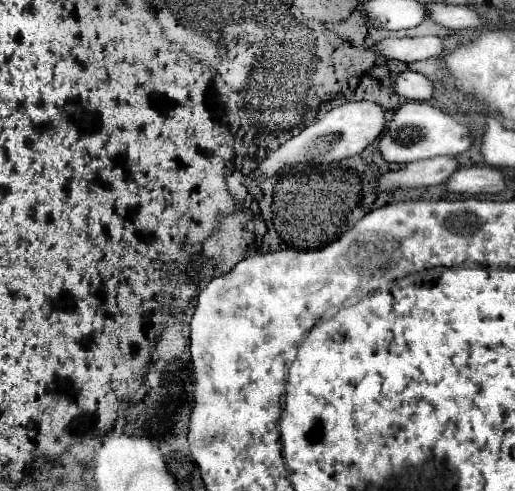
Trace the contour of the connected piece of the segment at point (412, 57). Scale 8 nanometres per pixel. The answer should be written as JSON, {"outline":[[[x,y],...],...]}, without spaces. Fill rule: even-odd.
{"outline":[[[415,37],[415,39],[383,39],[375,45],[375,51],[383,57],[399,59],[405,63],[427,61],[443,53],[441,37]]]}

